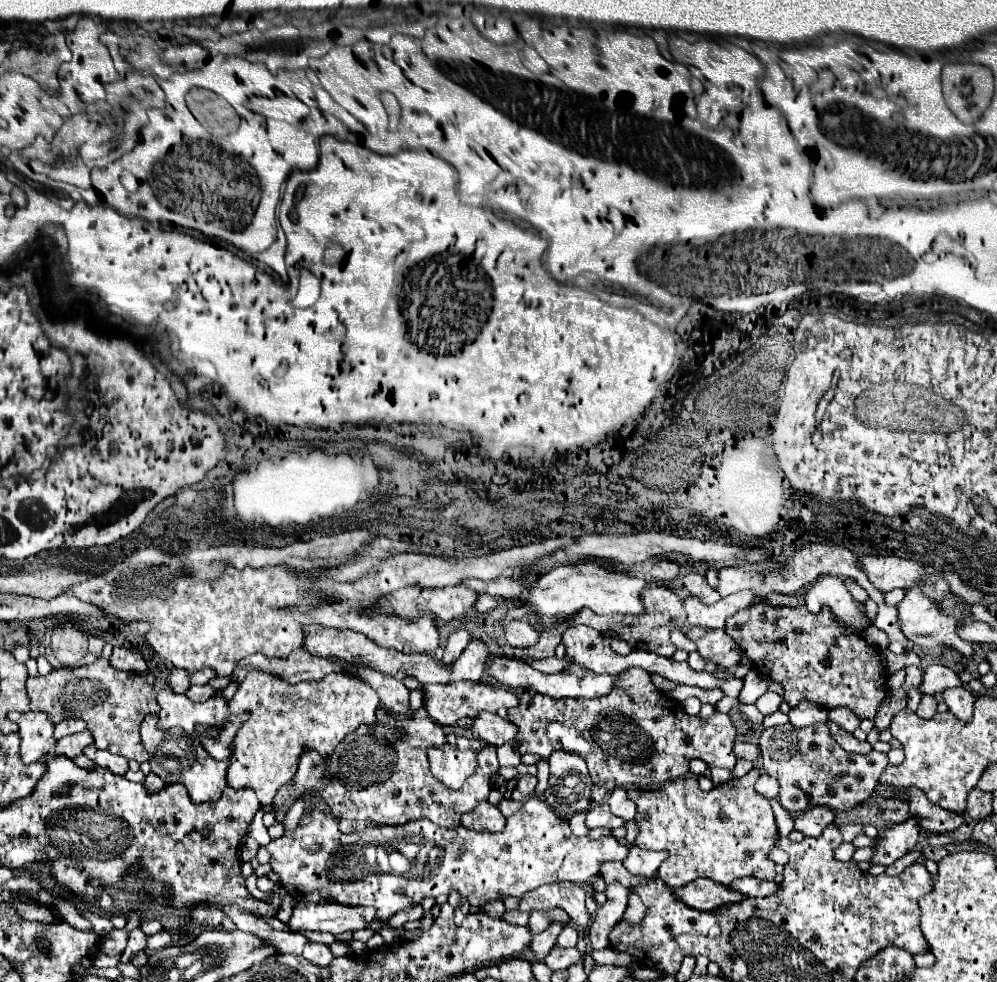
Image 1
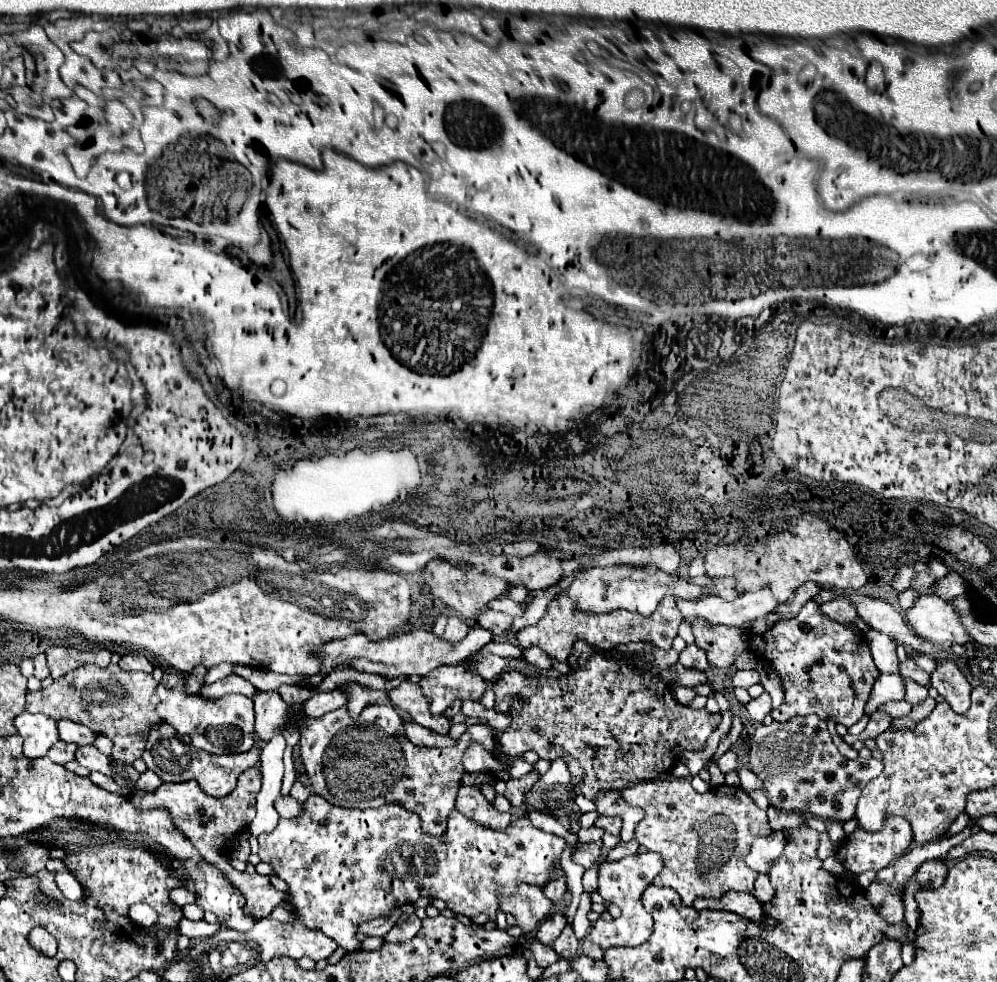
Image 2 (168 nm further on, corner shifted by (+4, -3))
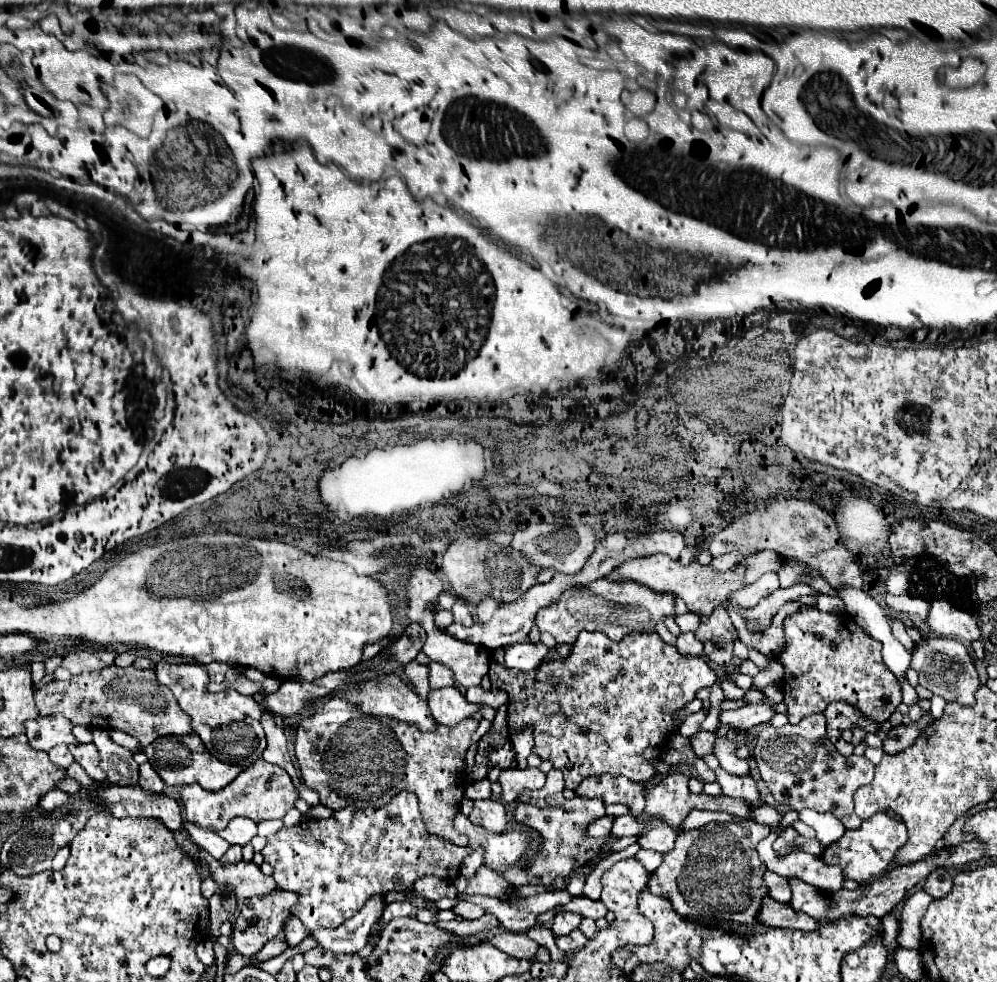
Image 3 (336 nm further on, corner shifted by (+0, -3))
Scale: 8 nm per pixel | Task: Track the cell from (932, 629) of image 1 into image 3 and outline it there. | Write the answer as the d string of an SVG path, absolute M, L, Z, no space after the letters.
M943 599L931 603L927 623L931 625L931 629L937 635L949 635L963 643L973 643L981 635L973 615L957 609L955 605L951 605L949 601L943 601Z

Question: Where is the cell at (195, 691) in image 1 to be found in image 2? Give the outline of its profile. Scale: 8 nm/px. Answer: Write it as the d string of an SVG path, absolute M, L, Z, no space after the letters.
M229 675L213 685L205 685L201 687L201 697L207 697L207 699L219 699L223 695L229 695L229 693L241 693L245 697L253 697L257 689L243 677L237 677L237 675Z

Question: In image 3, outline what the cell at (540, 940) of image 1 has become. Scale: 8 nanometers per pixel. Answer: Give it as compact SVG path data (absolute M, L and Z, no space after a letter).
M559 913L559 915L555 915L555 919L553 919L551 931L553 931L555 937L559 937L559 935L569 935L573 929L577 929L577 927L581 925L581 921L583 921L583 917L581 917L579 913Z

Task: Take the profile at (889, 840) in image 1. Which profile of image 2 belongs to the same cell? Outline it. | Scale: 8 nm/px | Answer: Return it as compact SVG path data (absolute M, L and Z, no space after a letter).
M889 817L883 831L879 831L879 833L869 833L865 829L857 827L851 835L845 837L845 841L841 841L837 857L845 859L845 869L847 871L859 875L859 873L865 873L867 869L879 871L879 869L891 865L895 859L899 859L911 847L911 843L913 843L911 825L901 817Z

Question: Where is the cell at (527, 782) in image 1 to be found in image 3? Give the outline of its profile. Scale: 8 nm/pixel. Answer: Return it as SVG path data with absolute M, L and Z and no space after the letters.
M537 767L527 769L503 769L499 775L499 783L503 787L501 801L513 803L523 789L541 789L545 785L545 773Z

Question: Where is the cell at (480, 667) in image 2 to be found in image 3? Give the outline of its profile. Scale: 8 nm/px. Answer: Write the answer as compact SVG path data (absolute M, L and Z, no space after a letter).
M515 643L505 651L505 667L519 669L519 671L533 671L539 663L543 663L549 647L543 643Z

